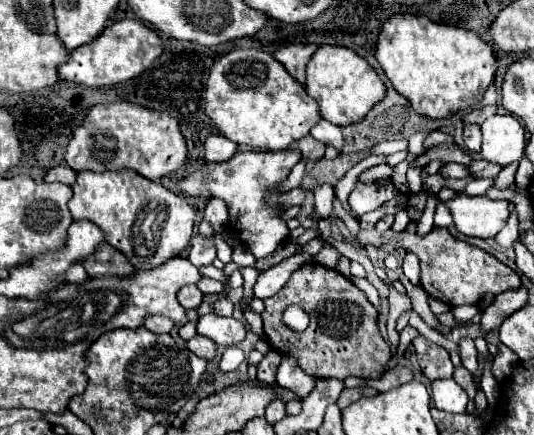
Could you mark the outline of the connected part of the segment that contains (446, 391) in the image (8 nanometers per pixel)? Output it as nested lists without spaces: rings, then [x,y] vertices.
[[[453,379],[433,381],[431,399],[439,411],[447,411],[447,413],[465,413],[465,407],[469,401],[467,393]]]

